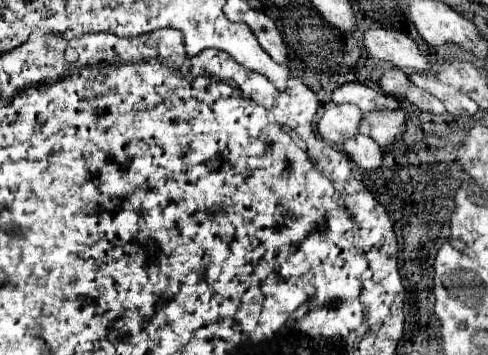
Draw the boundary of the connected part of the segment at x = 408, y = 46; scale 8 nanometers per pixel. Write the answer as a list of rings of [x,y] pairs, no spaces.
[[[371,25],[363,33],[363,45],[373,57],[391,61],[399,69],[413,69],[417,73],[429,71],[431,63],[419,53],[417,43],[407,33],[379,25]]]

